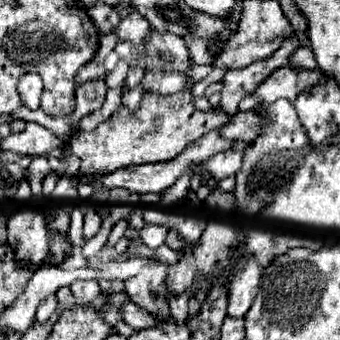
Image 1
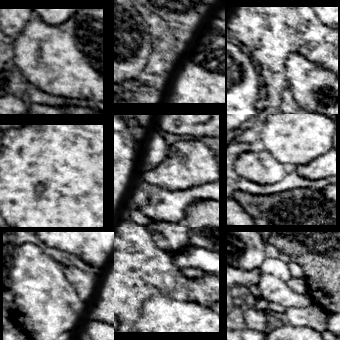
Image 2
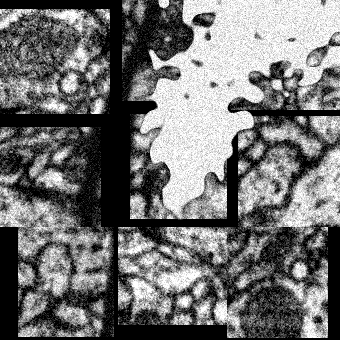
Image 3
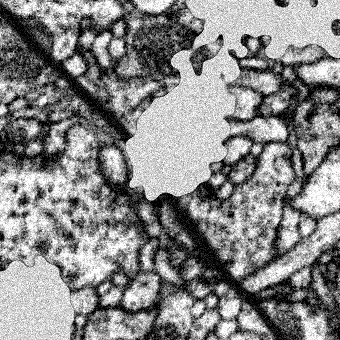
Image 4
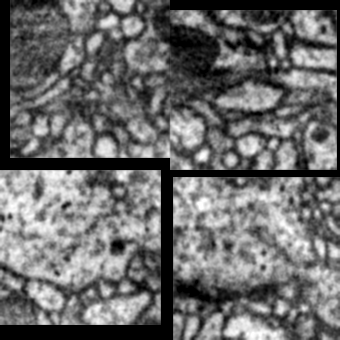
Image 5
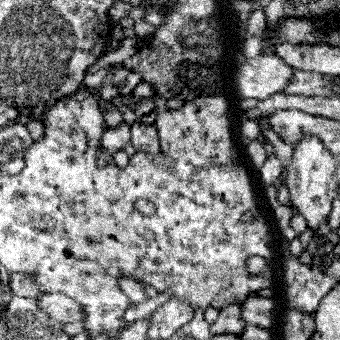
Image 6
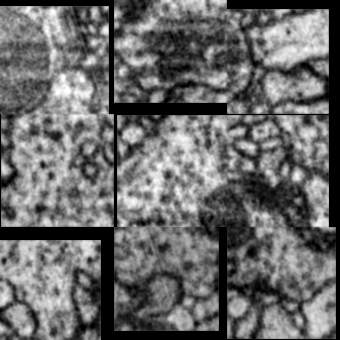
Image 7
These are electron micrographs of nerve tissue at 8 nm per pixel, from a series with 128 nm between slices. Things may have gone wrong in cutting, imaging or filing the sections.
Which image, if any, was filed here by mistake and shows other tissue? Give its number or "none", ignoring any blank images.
2

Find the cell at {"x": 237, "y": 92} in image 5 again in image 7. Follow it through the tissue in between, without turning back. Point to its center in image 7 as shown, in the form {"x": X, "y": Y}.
{"x": 305, "y": 86}

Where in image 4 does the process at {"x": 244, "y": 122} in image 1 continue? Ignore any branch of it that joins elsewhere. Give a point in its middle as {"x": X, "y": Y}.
{"x": 274, "y": 105}

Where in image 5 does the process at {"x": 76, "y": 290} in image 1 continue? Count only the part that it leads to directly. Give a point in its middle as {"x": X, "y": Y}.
{"x": 43, "y": 295}

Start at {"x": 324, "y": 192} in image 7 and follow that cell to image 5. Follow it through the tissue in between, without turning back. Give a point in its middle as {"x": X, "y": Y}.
{"x": 326, "y": 153}

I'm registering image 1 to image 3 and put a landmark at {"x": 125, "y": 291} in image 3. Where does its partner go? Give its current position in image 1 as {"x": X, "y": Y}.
{"x": 138, "y": 293}

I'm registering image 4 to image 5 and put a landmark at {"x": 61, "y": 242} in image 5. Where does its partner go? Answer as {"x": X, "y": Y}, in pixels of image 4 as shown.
{"x": 81, "y": 247}

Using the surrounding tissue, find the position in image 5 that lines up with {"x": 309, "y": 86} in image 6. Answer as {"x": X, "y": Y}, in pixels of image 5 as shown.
{"x": 330, "y": 93}

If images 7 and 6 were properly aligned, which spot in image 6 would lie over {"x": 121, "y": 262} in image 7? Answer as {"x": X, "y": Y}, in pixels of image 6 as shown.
{"x": 155, "y": 269}

